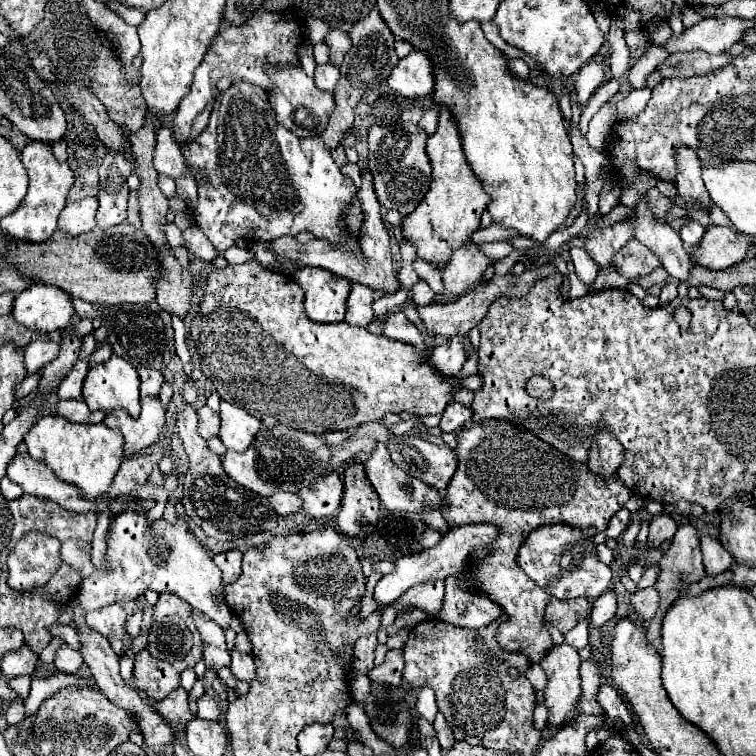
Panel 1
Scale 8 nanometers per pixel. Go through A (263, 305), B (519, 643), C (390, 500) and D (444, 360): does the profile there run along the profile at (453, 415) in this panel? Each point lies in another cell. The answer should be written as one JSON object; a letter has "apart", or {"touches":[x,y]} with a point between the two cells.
{"A":{"touches":[445,406]},"B":{"touches":[463,425]},"C":"apart","D":"apart"}

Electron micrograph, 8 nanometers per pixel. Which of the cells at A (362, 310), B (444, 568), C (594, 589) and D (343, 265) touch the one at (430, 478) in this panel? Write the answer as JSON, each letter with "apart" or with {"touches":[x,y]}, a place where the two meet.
{"A":"apart","B":"apart","C":"apart","D":"apart"}

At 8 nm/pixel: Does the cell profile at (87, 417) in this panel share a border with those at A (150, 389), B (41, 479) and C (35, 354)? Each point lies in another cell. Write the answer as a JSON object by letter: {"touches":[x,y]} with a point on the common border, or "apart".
{"A":"apart","B":"apart","C":"apart"}

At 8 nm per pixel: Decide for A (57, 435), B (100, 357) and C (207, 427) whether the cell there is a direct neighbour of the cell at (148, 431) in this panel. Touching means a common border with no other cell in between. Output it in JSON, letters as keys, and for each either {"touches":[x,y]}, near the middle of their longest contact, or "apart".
{"A":{"touches":[120,434]},"B":"apart","C":"apart"}

